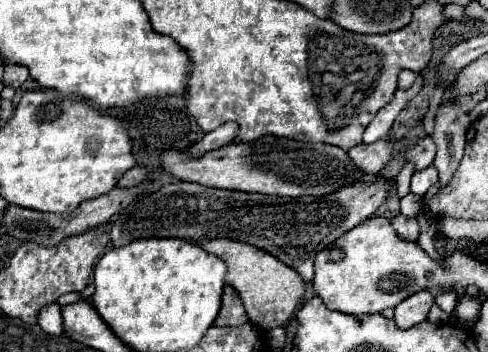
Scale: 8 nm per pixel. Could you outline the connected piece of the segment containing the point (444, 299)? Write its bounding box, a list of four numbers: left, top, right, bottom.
[435,290,458,315]

